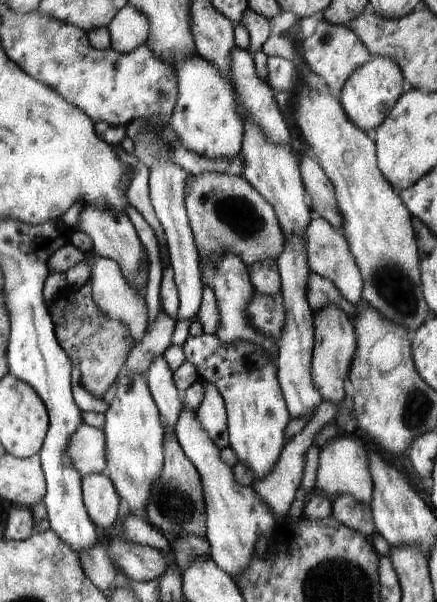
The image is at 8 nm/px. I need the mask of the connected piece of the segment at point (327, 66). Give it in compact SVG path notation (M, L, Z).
M325 18L316 24L314 33L304 39L302 46L304 47L303 58L306 59L310 69L318 76L322 76L330 88L336 90L341 90L346 80L350 78L350 74L354 74L354 70L366 64L371 57L364 44L360 42L360 38L352 30L346 26L330 24Z

